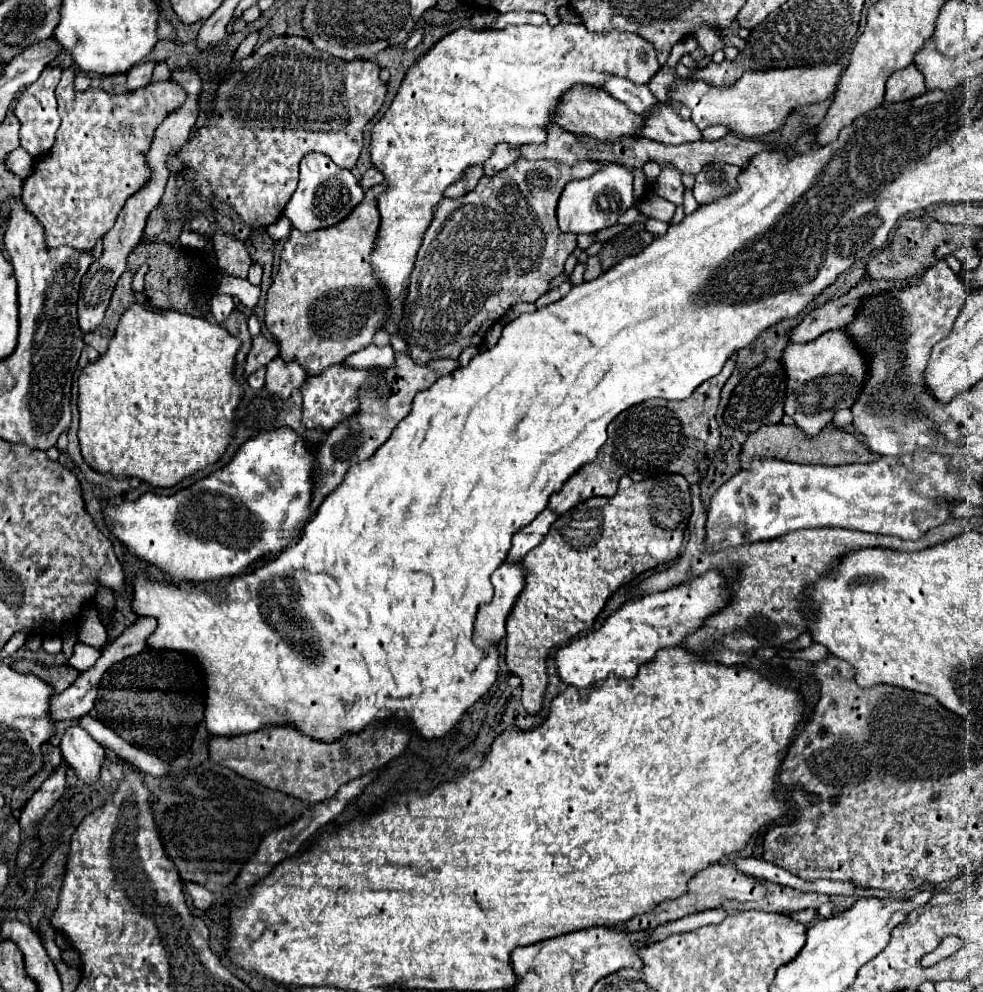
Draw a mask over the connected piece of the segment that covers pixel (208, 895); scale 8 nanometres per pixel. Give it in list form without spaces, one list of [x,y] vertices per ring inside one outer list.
[[[186,883],[186,891],[190,893],[192,903],[194,903],[196,909],[200,909],[200,911],[204,911],[204,913],[212,909],[212,905],[214,905],[214,901],[216,901],[216,897],[214,897],[212,891],[208,891],[206,887],[200,887],[200,885],[196,885],[196,883]]]

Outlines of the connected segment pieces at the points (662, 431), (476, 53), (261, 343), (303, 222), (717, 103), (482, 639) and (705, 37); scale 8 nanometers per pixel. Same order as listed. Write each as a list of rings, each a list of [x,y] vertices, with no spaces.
[[[734,359],[724,363],[722,373],[704,381],[692,397],[684,401],[644,401],[626,409],[608,425],[608,439],[600,447],[596,461],[584,465],[580,473],[574,473],[558,491],[550,497],[548,507],[558,515],[566,513],[574,505],[590,497],[612,497],[618,489],[618,479],[628,475],[632,481],[644,481],[656,473],[676,473],[686,477],[688,483],[700,483],[712,465],[714,453],[720,443],[720,429],[716,423],[716,409],[720,391],[734,371]]]
[[[558,23],[556,27],[508,25],[500,31],[458,29],[440,39],[424,57],[420,57],[404,77],[404,83],[390,109],[374,125],[370,143],[372,163],[378,171],[384,173],[388,181],[388,191],[378,195],[382,225],[372,253],[372,265],[376,269],[378,281],[388,291],[392,313],[398,315],[396,319],[402,315],[408,277],[414,269],[422,235],[434,217],[434,207],[444,199],[442,195],[448,185],[458,181],[470,165],[484,163],[500,143],[544,143],[546,127],[552,123],[556,107],[568,89],[576,85],[604,89],[608,75],[630,79],[636,85],[648,85],[658,69],[660,63],[650,41],[620,31],[592,33],[582,23]]]
[[[262,333],[256,335],[252,339],[252,349],[246,359],[246,377],[252,371],[256,371],[258,367],[264,367],[266,363],[270,363],[278,355],[278,351],[280,351],[280,347],[276,345],[274,339],[266,339]]]
[[[308,153],[300,163],[300,183],[292,199],[284,207],[284,215],[292,221],[296,229],[300,229],[302,233],[310,233],[320,227],[326,229],[340,223],[362,199],[364,191],[358,179],[348,169],[338,167],[330,157],[322,153]]]
[[[814,65],[814,67],[788,67],[788,69],[770,69],[770,71],[746,71],[736,85],[732,87],[712,87],[704,81],[676,79],[676,87],[670,93],[670,101],[690,107],[692,121],[706,129],[710,125],[726,125],[732,131],[756,137],[774,133],[786,123],[786,117],[804,105],[814,105],[828,99],[838,85],[842,65]]]
[[[522,561],[502,563],[500,569],[496,569],[492,575],[492,585],[494,599],[478,607],[474,635],[478,647],[490,647],[492,643],[500,643],[500,639],[506,635],[506,617],[526,585],[526,569]]]
[[[698,29],[698,35],[694,35],[696,39],[698,39],[698,45],[708,53],[708,55],[714,55],[716,51],[720,51],[720,49],[724,49],[726,47],[726,43],[716,35],[716,33],[712,33],[710,29]]]

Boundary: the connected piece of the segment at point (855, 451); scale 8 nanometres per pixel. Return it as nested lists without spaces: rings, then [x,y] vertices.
[[[762,425],[760,429],[756,429],[756,433],[750,433],[746,443],[742,445],[742,453],[740,453],[740,465],[744,469],[750,469],[750,463],[754,457],[780,457],[784,461],[792,461],[792,463],[826,463],[826,465],[846,465],[846,463],[868,463],[872,459],[876,459],[878,455],[872,455],[852,433],[846,433],[842,429],[830,429],[824,427],[824,431],[820,431],[816,437],[808,437],[802,429],[798,429],[796,425]]]

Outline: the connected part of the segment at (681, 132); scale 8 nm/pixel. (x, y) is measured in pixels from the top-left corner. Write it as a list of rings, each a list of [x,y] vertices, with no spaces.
[[[658,103],[642,129],[644,137],[664,145],[682,145],[702,139],[701,131],[690,119],[682,119],[668,103]]]

